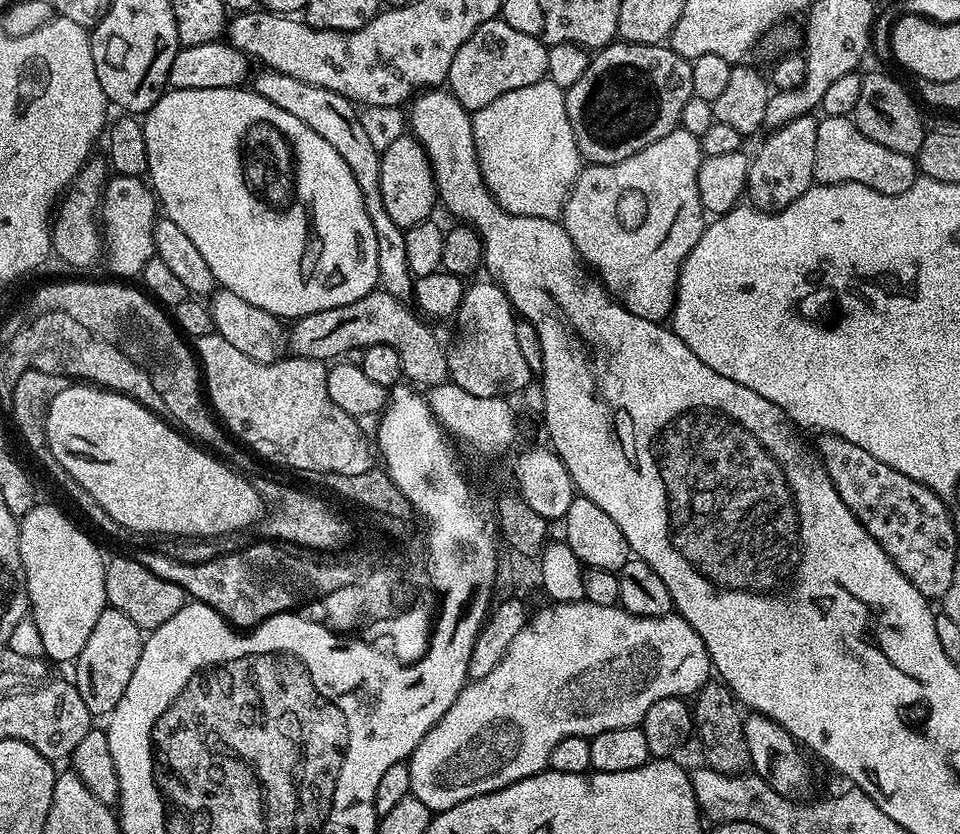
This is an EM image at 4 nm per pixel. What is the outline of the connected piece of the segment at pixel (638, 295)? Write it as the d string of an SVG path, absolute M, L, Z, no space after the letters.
M679 127L666 134L666 138L650 142L650 146L638 150L638 154L622 158L622 162L588 164L572 185L564 204L562 223L581 260L599 277L613 297L638 318L664 322L671 317L680 267L702 238L706 227L706 213L698 198L701 159L699 136Z

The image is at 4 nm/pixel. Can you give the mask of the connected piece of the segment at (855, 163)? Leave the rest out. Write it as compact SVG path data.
M824 116L818 123L818 142L814 145L814 180L816 184L861 184L870 186L887 196L897 196L918 178L918 164L898 150L878 146L862 130L858 130L855 120L847 116Z

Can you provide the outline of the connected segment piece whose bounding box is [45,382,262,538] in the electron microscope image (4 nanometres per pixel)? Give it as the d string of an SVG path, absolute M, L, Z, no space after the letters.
M84 382L73 383L70 388L58 394L50 404L48 417L45 420L45 437L54 457L94 496L98 505L102 506L107 514L110 514L110 518L114 518L114 521L126 526L131 532L143 532L145 534L161 532L162 534L174 534L175 536L201 538L200 536L220 536L223 532L236 532L239 528L248 528L254 522L256 524L262 516L262 499L256 492L253 481L248 478L243 480L234 469L227 468L220 460L215 460L212 457L215 455L211 451L197 446L187 435L181 434L179 431L176 433L175 430L177 431L171 423L165 422L157 413L143 408L136 400L131 400L128 396L121 396L118 392L109 392L103 388L89 386Z

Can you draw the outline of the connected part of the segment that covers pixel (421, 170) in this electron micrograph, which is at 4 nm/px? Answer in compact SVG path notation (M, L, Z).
M402 135L380 153L380 173L382 174L382 202L386 206L386 214L390 214L390 219L399 228L407 230L433 215L432 207L437 207L438 204L436 179L426 150L415 136Z

